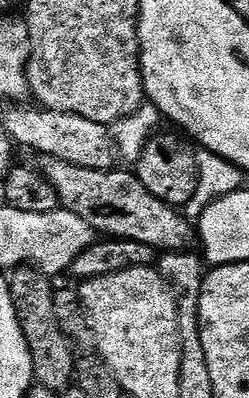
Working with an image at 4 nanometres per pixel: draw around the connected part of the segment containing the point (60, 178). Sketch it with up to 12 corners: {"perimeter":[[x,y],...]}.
{"perimeter":[[38,155],[37,168],[100,235],[158,252],[191,250],[186,213],[130,169],[81,168]]}

